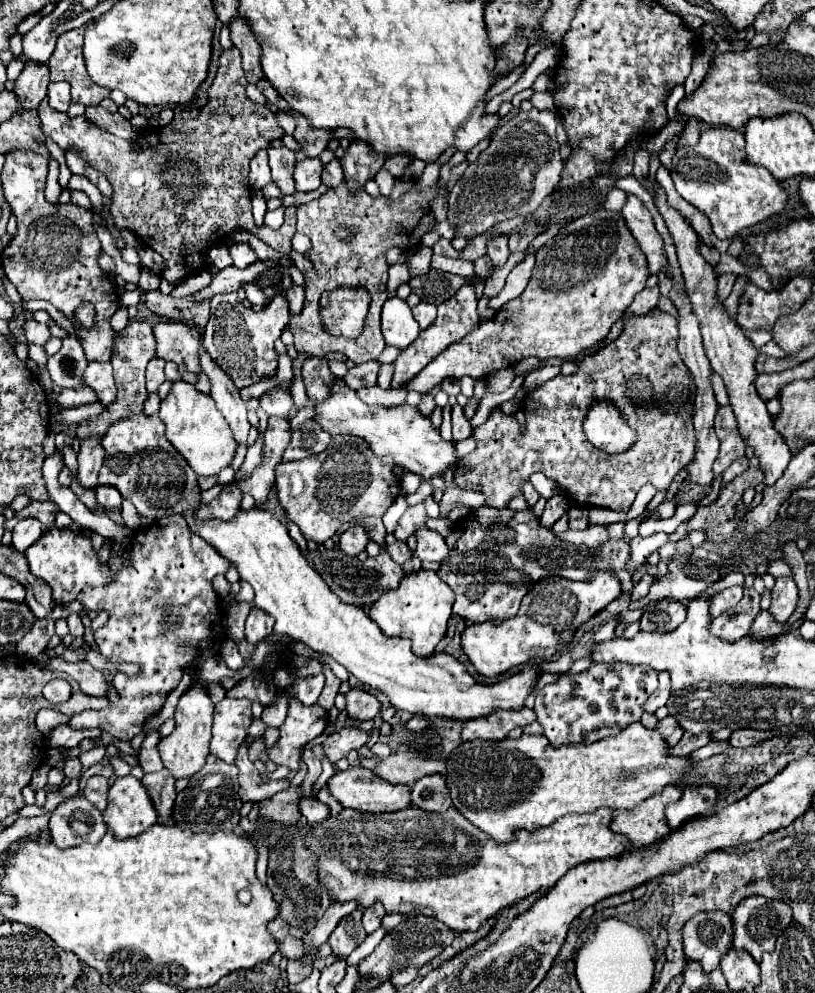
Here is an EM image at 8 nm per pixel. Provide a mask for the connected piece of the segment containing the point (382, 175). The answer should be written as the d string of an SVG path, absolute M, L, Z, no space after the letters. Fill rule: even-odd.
M380 171L378 173L378 177L376 177L376 183L380 185L380 191L382 191L382 195L384 197L388 197L390 195L390 191L392 191L392 185L394 185L394 177L388 173L388 171Z

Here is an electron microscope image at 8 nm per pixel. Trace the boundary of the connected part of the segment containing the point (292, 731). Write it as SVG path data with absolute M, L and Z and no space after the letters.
M290 699L286 721L280 725L280 741L270 749L270 759L276 765L286 765L292 771L300 769L300 747L324 733L328 713L320 705L306 707L298 699Z

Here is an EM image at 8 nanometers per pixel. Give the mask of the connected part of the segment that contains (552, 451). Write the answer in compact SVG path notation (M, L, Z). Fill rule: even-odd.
M654 307L654 309L650 309L646 315L634 315L634 317L630 317L628 323L624 325L622 335L620 335L616 341L612 341L610 345L606 345L606 347L602 347L600 351L596 351L594 355L584 357L584 359L578 363L578 371L576 371L576 373L566 375L566 377L564 377L564 375L556 375L554 379L546 381L544 385L540 385L538 389L534 389L534 391L528 395L528 399L526 399L526 427L524 427L524 429L522 429L510 415L504 415L500 409L492 409L488 421L486 421L484 425L476 427L474 435L472 435L474 441L476 441L476 449L474 449L468 457L464 457L464 459L460 461L460 467L458 467L456 473L454 473L454 483L456 483L460 489L464 489L466 485L478 485L478 487L480 487L480 493L486 497L486 505L488 505L488 507L498 507L498 509L504 509L504 507L510 503L510 499L514 499L518 493L522 493L522 485L528 483L528 479L530 479L532 473L544 473L548 479L556 481L558 487L560 487L562 491L566 491L566 497L568 497L572 503L576 503L576 505L598 505L598 507L610 507L610 509L614 509L614 511L628 511L630 505L632 505L634 499L636 499L636 493L638 493L644 485L654 485L658 491L666 491L666 489L670 487L670 483L674 481L674 477L694 459L694 453L696 453L696 431L694 431L694 421L692 421L692 419L694 419L694 393L696 393L696 387L692 385L692 375L688 373L688 369L684 369L684 363L680 361L680 355L676 353L676 341L678 341L678 321L676 321L676 317L672 317L670 313L660 311L658 307ZM680 375L688 375L688 381L686 381L686 383L680 381L680 379L678 379ZM600 399L612 401L612 405L620 411L622 419L624 419L628 425L632 425L632 429L636 431L636 441L634 441L634 443L630 445L630 449L624 451L624 453L616 453L616 455L604 453L604 451L596 449L596 447L586 439L586 435L584 435L584 429L582 429L584 417L586 417L590 405L596 403L596 401L600 401Z

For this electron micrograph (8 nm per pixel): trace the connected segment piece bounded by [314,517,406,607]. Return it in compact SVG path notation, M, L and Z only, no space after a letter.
M366 517L364 519L364 529L368 529L370 539L380 545L380 555L378 557L368 557L366 561L358 561L354 557L344 557L338 549L328 549L326 553L316 553L314 555L314 569L324 577L324 581L330 585L330 589L344 603L352 603L352 605L360 605L360 607L372 605L372 601L376 601L382 593L396 589L400 585L402 577L406 575L406 571L386 551L382 519L380 517Z

